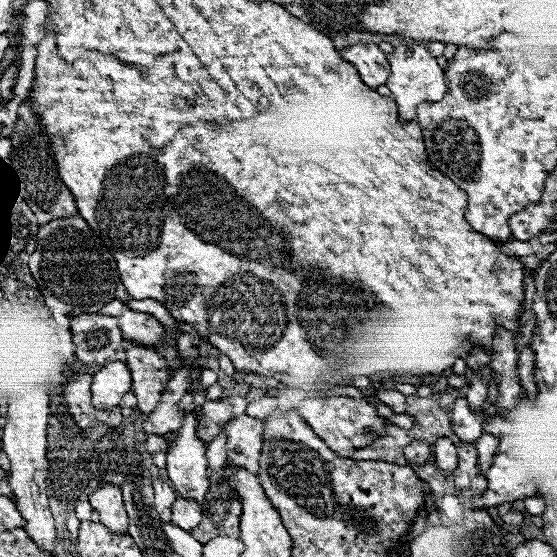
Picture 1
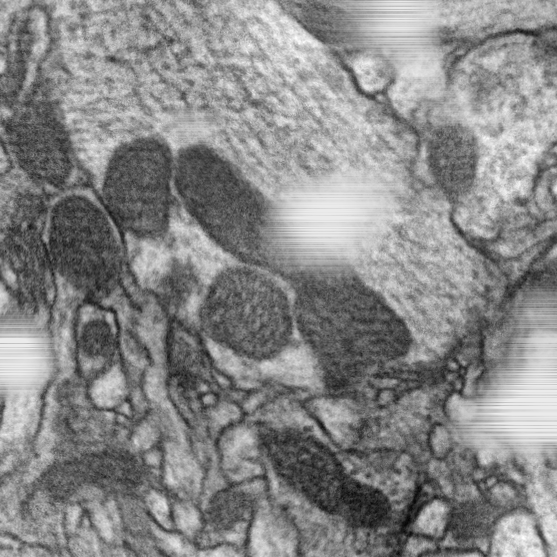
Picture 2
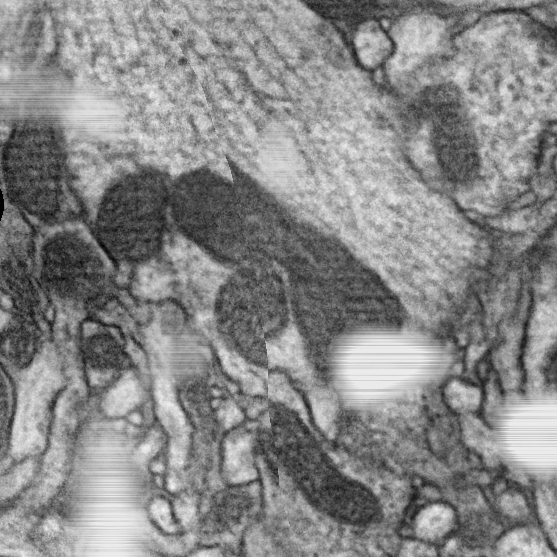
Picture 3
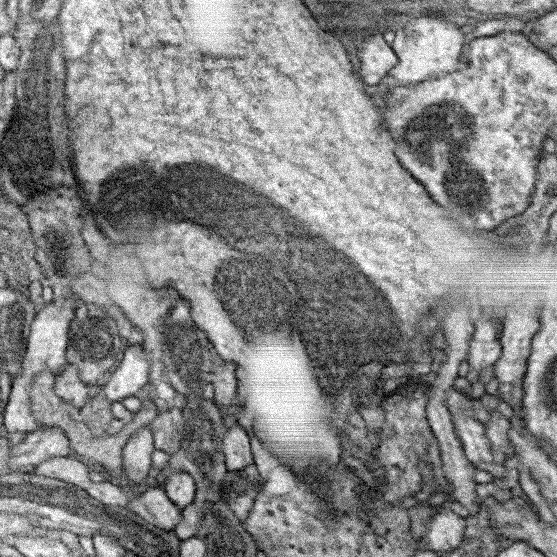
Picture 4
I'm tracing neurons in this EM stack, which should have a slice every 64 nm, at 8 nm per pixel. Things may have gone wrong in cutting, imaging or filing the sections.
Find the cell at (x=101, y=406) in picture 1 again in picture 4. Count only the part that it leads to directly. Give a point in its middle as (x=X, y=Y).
(x=134, y=374)

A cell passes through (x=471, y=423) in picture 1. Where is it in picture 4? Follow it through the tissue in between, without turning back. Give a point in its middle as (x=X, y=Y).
(x=455, y=401)

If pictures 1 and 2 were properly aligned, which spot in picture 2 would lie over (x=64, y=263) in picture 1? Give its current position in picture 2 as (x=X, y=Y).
(x=75, y=237)

